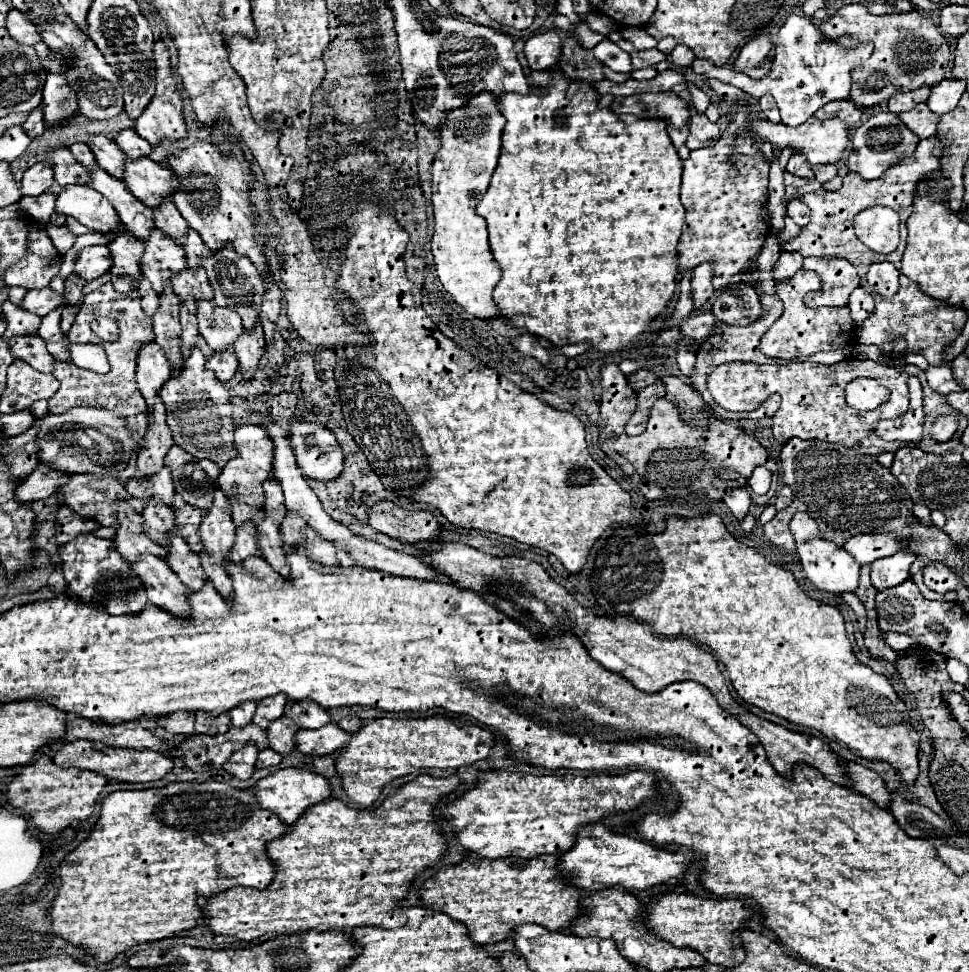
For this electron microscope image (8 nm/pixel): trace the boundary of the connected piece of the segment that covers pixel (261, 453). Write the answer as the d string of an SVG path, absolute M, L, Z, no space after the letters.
M237 426L235 448L239 450L239 456L229 460L227 468L223 468L217 486L231 502L245 502L249 506L263 510L265 504L263 482L273 478L273 442L269 440L269 432L261 426Z

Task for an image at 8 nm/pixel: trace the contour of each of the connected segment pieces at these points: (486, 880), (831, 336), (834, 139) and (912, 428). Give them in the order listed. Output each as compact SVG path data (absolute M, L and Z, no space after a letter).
M469 854L461 864L457 866L443 866L437 876L429 878L423 888L421 888L421 900L425 908L445 912L453 920L459 920L467 926L469 936L477 944L495 944L511 938L513 930L519 924L533 922L541 924L547 930L561 932L569 928L569 922L581 914L581 906L577 902L581 900L581 890L577 886L565 886L561 878L557 878L557 854L549 856L537 856L531 860L523 858L499 858L499 860L489 860L481 858L477 854Z
M799 270L791 280L777 284L777 296L785 304L783 316L771 326L771 330L761 340L761 352L771 358L797 360L811 356L815 352L827 350L843 350L855 344L855 324L851 320L849 308L809 308L803 304L803 296L811 290L819 290L821 280L815 272Z
M811 116L807 122L803 122L797 128L789 128L789 126L783 126L783 124L773 124L769 120L755 120L751 124L751 132L757 140L777 144L779 148L785 148L785 146L791 144L793 150L803 152L811 164L837 164L843 158L843 152L849 146L849 126L845 126L839 118L819 120L819 118Z
M909 378L911 404L909 410L895 420L879 420L873 424L873 432L883 440L897 442L917 442L923 432L925 414L923 414L923 392L921 382L917 378Z

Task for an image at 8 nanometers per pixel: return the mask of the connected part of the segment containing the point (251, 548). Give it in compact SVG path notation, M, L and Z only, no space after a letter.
M247 522L237 530L237 538L231 550L231 560L237 564L241 564L249 556L261 556L261 550L257 550L257 530L253 522Z

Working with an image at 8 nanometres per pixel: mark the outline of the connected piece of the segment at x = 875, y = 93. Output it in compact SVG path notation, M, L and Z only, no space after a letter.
M849 4L837 10L835 16L825 20L819 26L821 34L837 34L837 38L857 38L871 40L875 50L865 66L853 70L853 86L851 100L859 108L877 106L889 100L897 92L917 90L921 86L935 86L945 80L947 64L949 64L949 42L937 30L931 18L921 16L917 10L907 14L889 14L889 16L873 16L867 12L865 4Z

